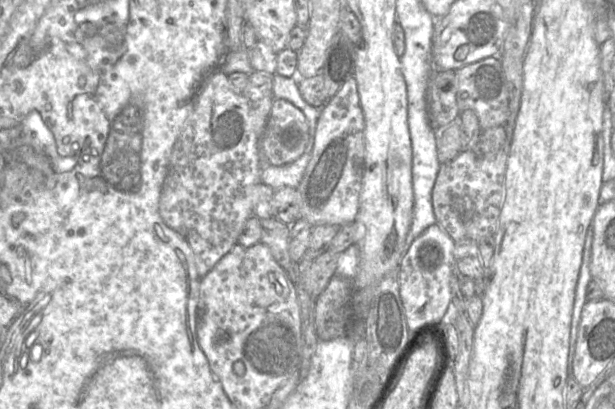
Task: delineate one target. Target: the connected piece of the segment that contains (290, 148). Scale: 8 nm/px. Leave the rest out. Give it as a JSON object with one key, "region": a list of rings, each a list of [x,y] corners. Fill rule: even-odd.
{"region":[[[274,99],[261,137],[264,157],[274,166],[297,160],[309,143],[309,127],[303,112],[285,99]]]}

